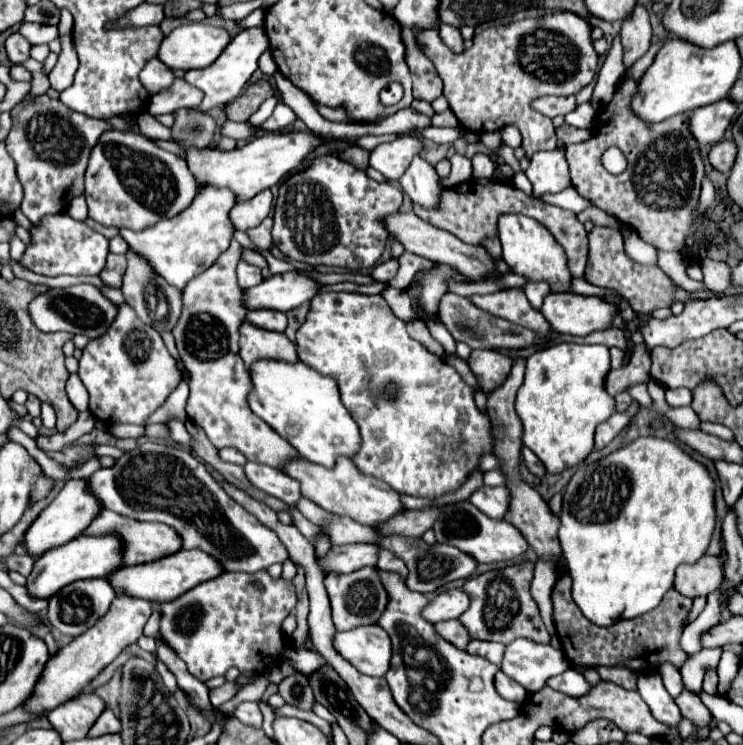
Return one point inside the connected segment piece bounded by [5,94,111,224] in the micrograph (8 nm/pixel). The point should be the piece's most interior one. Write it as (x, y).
(50, 143)

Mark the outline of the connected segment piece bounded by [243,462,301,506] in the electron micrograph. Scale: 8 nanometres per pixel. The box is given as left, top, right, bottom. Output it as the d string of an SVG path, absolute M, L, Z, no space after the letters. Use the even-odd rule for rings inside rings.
M247 462L243 466L243 470L245 470L247 480L255 488L259 488L259 490L263 490L263 492L267 492L267 494L271 494L271 496L275 496L279 500L283 500L289 506L295 506L295 500L301 498L299 496L299 484L295 484L295 480L287 478L287 474L283 474L277 468L271 468L271 466L265 466L265 464L257 464L257 462Z

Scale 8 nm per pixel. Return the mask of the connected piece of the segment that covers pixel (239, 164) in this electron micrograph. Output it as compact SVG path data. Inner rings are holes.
M305 130L269 132L229 152L221 152L215 148L203 148L203 150L187 148L187 164L189 170L195 172L199 184L215 184L219 188L231 188L237 194L237 200L243 202L243 200L251 200L261 190L279 184L287 176L299 172L307 162L307 158L327 142L337 142L337 138L329 138Z

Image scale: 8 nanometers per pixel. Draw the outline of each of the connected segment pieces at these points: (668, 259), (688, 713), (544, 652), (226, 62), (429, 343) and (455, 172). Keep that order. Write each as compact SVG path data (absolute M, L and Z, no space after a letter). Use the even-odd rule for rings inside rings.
M657 250L657 264L661 270L665 270L665 274L679 284L683 290L705 290L701 282L691 280L687 274L683 274L683 254L679 252L663 252Z
M685 690L683 694L679 694L675 698L675 704L679 706L681 714L693 722L695 728L701 728L701 726L705 728L713 720L711 714L709 714L709 710L705 708L705 704L699 700L699 696L693 694L693 692L689 692L689 690Z
M515 640L505 648L501 670L519 682L529 694L539 692L549 678L569 668L561 650L551 644L535 644L533 640Z
M249 28L249 30L241 30L233 40L231 44L223 50L223 54L213 62L209 64L207 68L195 68L195 70L189 70L185 74L185 80L193 86L197 86L199 90L203 90L205 98L203 102L197 106L197 110L203 110L203 112L211 112L215 106L223 106L227 104L231 98L239 96L241 90L245 88L245 84L249 82L251 74L257 70L257 60L263 52L269 50L269 38L265 34L263 28Z
M418 319L415 322L406 324L407 332L411 338L423 344L431 353L436 354L440 358L444 356L444 349L430 334L426 324Z
M456 153L452 156L450 162L451 171L449 176L446 179L441 179L441 184L444 187L451 188L471 179L471 159Z

